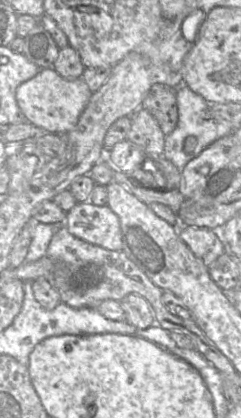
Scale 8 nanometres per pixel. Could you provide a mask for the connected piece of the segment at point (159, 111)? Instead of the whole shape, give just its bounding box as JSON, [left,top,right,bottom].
[141,83,178,136]

